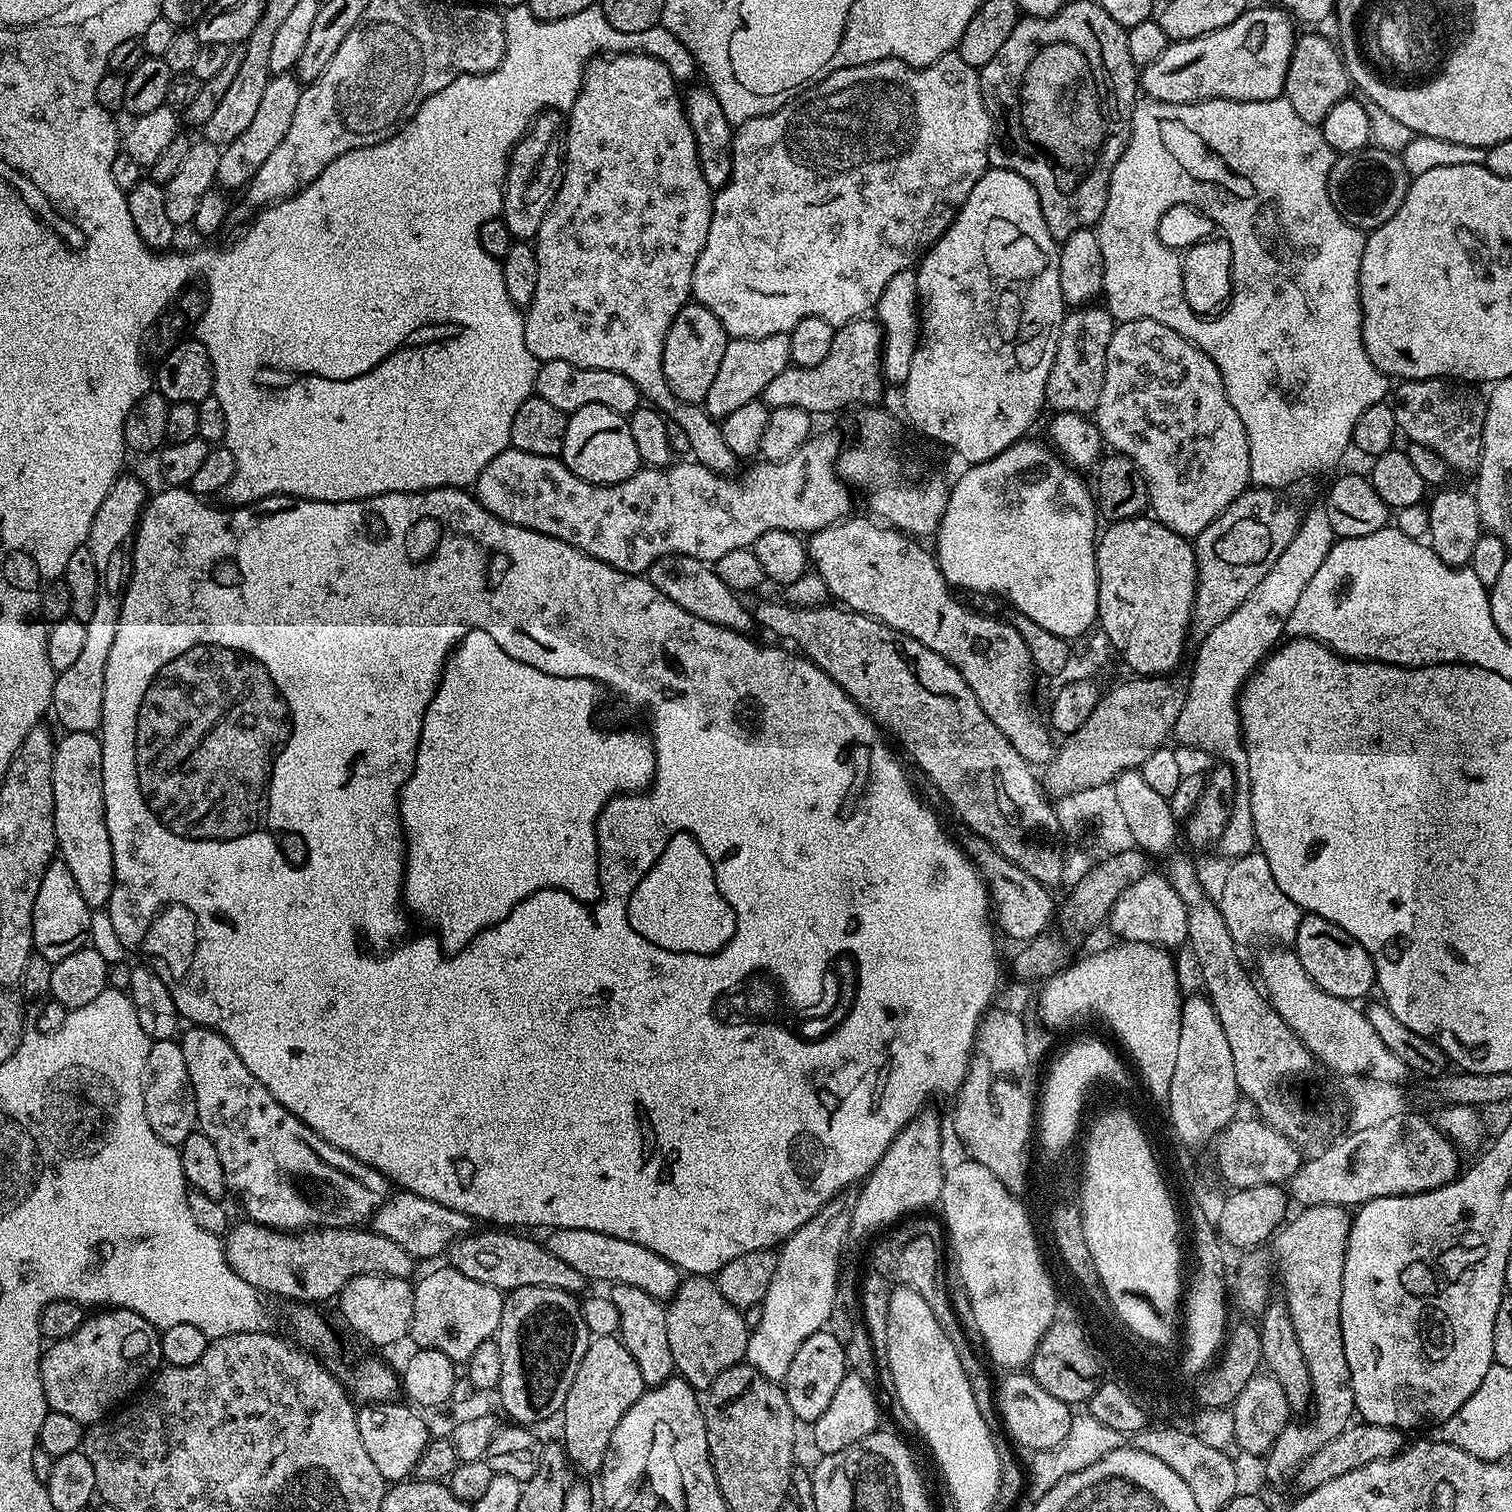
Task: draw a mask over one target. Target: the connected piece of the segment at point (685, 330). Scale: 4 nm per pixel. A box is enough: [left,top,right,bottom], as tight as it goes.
[662,302,729,405]

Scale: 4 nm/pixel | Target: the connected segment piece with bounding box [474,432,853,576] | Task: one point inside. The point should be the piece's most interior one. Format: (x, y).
(685, 509)

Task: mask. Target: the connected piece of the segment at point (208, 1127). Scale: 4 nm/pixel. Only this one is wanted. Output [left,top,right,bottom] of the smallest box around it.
[178,1026,390,1232]

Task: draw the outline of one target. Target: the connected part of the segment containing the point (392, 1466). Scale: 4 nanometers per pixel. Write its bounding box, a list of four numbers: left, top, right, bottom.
[356,1402,430,1482]

